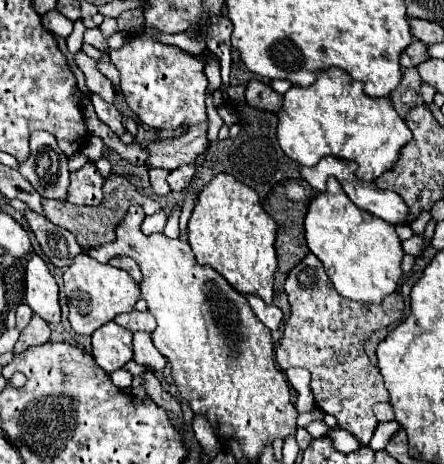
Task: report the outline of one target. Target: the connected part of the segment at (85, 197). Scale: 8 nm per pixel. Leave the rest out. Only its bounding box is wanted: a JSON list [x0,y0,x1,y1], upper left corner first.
[66,163,102,205]

